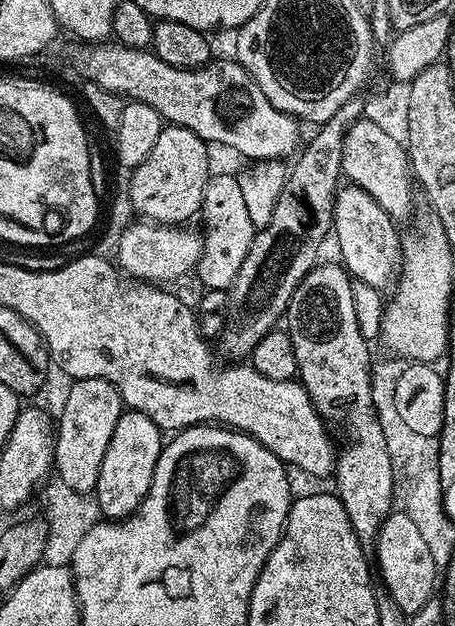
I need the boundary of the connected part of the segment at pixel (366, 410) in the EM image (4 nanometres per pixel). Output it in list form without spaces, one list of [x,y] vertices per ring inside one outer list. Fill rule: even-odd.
[[[319,262],[300,281],[300,285],[292,293],[290,303],[286,306],[284,316],[285,330],[290,333],[292,349],[296,349],[297,378],[314,403],[318,414],[329,419],[329,422],[342,423],[346,430],[346,444],[341,444],[336,455],[332,482],[335,483],[336,494],[344,505],[344,513],[348,513],[348,521],[352,521],[352,529],[356,533],[356,541],[360,541],[362,551],[367,557],[375,554],[378,534],[385,519],[395,510],[394,475],[392,458],[389,457],[384,432],[377,420],[377,413],[372,409],[370,396],[371,366],[370,349],[366,345],[367,336],[356,319],[353,309],[352,290],[349,281],[352,278],[349,271],[337,262]]]

